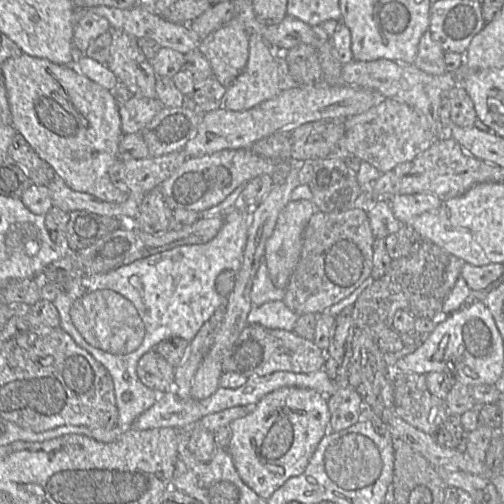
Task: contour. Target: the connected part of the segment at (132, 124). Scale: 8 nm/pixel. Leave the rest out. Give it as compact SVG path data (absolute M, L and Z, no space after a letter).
M132 96L127 102L119 104L121 129L123 134L141 133L155 117L162 106L157 99Z

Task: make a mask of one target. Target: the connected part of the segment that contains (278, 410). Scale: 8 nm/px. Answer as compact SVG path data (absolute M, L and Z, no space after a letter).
M282 387L266 394L244 417L232 421L228 452L242 481L257 495L268 500L290 477L307 467L321 439L328 433L331 414L327 397L308 388Z

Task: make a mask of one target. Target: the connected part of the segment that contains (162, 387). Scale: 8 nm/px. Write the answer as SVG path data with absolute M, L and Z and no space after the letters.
M150 350L139 359L137 375L146 387L161 394L173 389L175 367L157 351Z

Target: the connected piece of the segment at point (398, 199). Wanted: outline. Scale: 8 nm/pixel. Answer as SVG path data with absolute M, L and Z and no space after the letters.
M432 194L394 195L387 200L401 224L409 224L416 216L439 208L443 202Z

